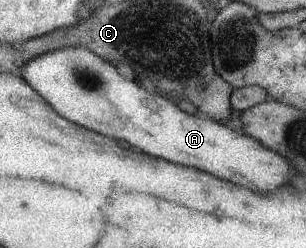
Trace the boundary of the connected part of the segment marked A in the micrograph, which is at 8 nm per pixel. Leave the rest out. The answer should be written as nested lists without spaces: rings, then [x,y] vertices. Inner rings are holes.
[[[64,47],[52,53],[32,57],[19,67],[20,73],[62,113],[62,117],[104,133],[118,141],[130,141],[148,155],[162,157],[182,165],[194,165],[216,177],[228,179],[256,191],[268,191],[288,181],[290,159],[264,145],[258,137],[236,132],[223,122],[202,119],[182,111],[171,97],[152,93],[138,81],[130,81],[120,71],[84,47]]]

